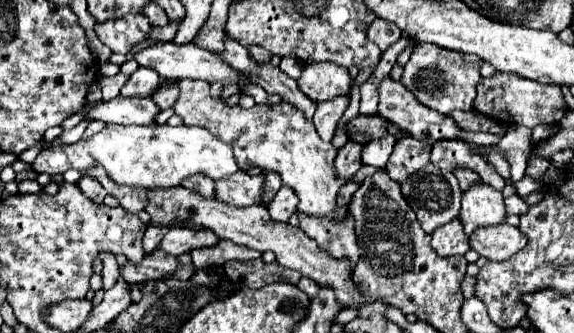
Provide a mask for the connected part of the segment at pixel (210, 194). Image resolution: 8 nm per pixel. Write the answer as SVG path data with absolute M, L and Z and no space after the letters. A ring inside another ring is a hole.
M196 174L196 178L194 180L184 180L184 186L186 188L190 188L190 190L194 190L194 192L198 192L200 196L206 196L206 198L216 198L216 194L214 194L214 180L212 178L206 178L206 176L202 176L202 174Z

